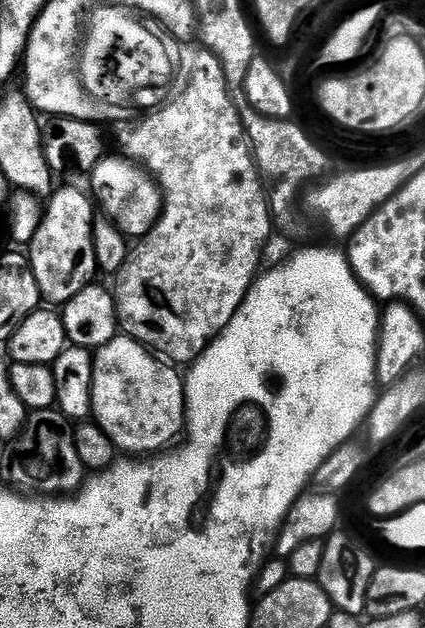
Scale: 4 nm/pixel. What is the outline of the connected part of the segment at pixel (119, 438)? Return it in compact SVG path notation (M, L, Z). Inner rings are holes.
M125 333L115 335L112 341L108 341L108 345L97 348L93 356L93 422L97 423L98 428L114 442L119 452L126 451L122 453L142 457L147 453L158 453L169 448L183 434L186 425L186 385L179 368L163 361L150 348L137 343Z

